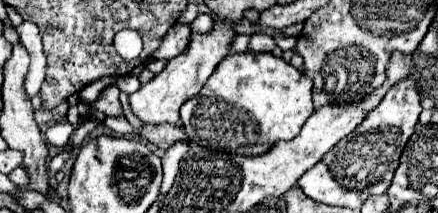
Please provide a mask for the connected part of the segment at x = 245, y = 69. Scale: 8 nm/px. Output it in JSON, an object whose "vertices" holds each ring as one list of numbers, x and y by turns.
{"vertices":[[228,55,216,67,196,99,180,109,186,135,202,147,236,155,264,155,276,141,294,139,312,115,312,79,294,69,282,57]]}

